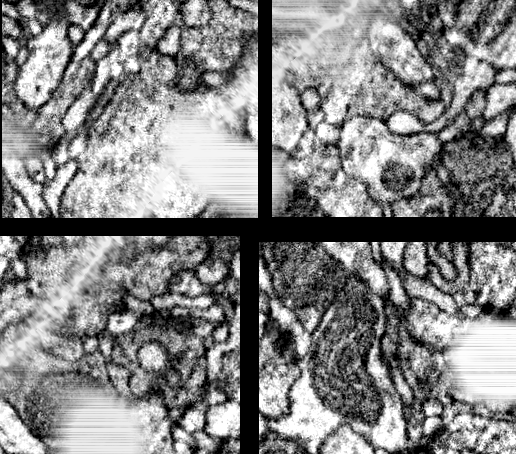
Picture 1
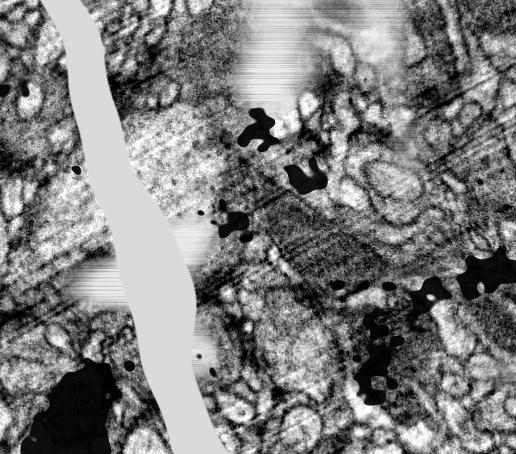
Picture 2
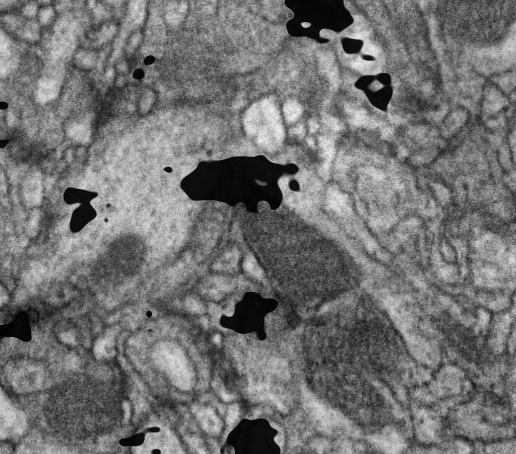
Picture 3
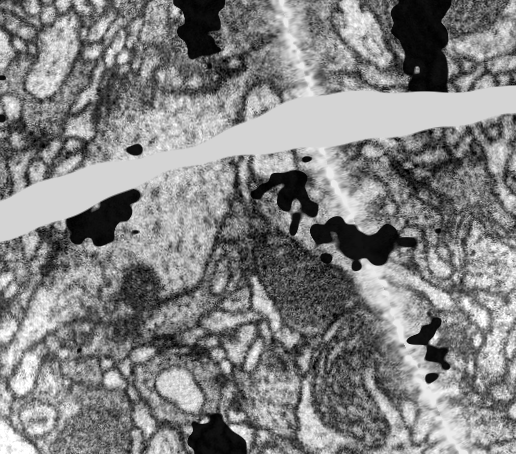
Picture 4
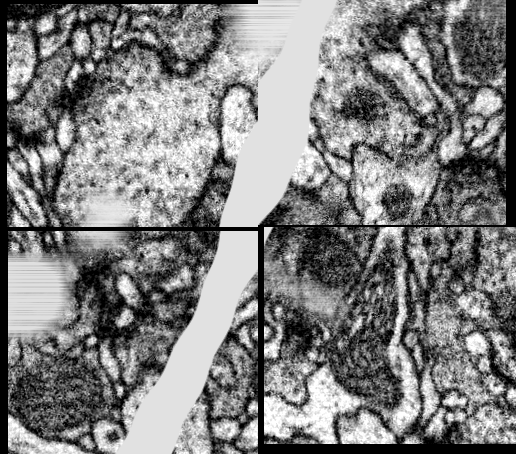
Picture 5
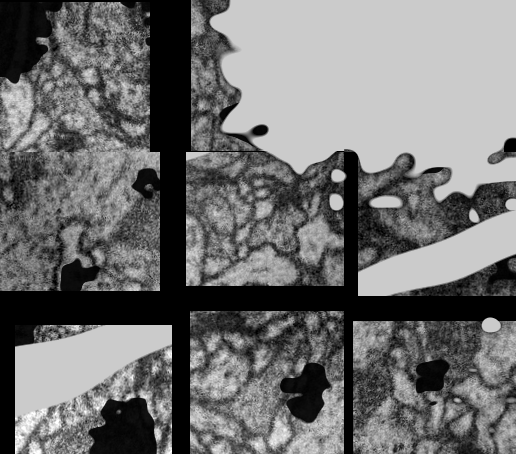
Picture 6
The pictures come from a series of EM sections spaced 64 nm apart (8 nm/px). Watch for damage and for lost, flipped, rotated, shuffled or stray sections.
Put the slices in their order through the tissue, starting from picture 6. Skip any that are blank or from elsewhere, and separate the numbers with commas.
6, 5, 1, 4, 3, 2

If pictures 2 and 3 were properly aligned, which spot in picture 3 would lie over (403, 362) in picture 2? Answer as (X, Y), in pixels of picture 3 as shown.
(372, 373)

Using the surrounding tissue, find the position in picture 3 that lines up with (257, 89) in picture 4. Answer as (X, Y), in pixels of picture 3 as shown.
(258, 102)

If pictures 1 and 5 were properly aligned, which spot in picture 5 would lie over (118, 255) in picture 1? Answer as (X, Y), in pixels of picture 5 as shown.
(122, 254)

